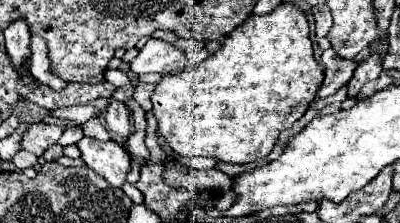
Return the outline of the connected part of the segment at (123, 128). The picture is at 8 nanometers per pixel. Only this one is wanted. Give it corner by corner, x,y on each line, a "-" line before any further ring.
108,98
108,108
106,108
106,128
122,138
130,136
130,122
128,122
130,110
126,108
124,102
116,98

